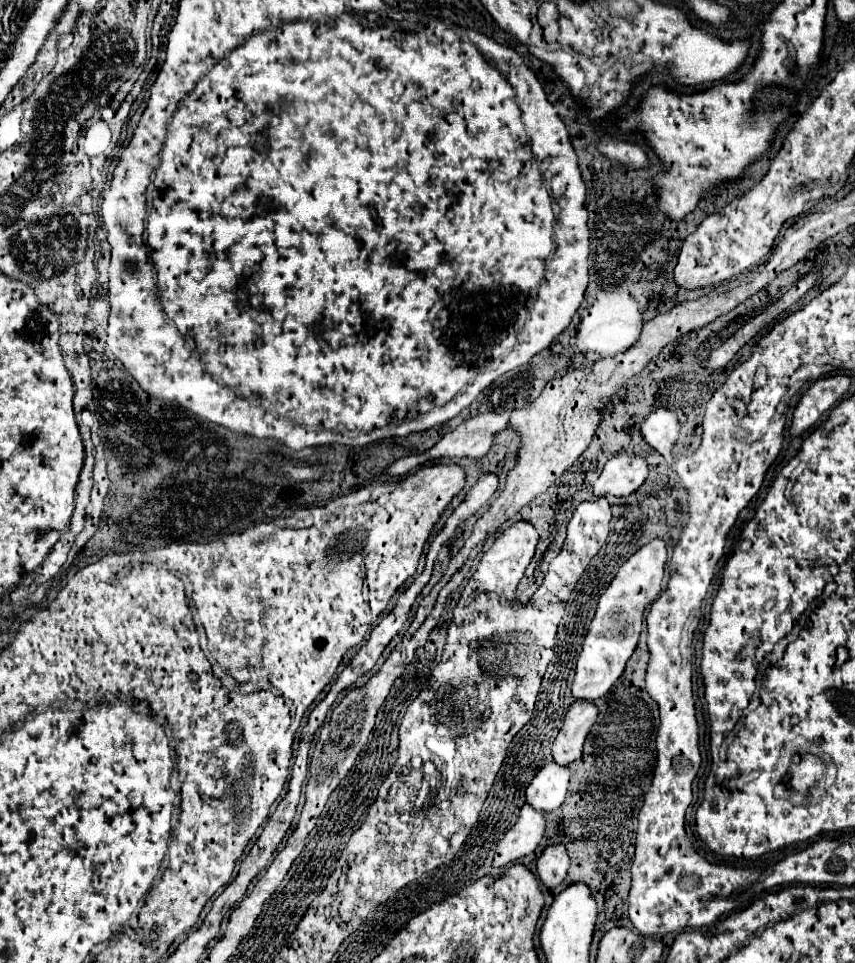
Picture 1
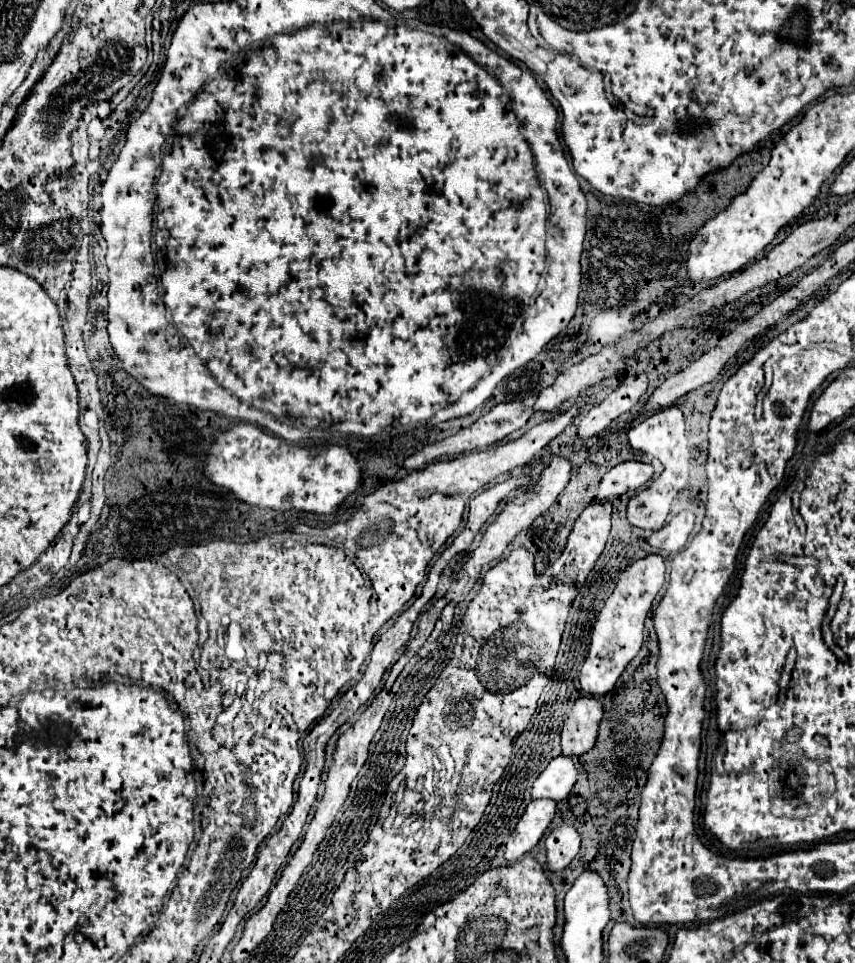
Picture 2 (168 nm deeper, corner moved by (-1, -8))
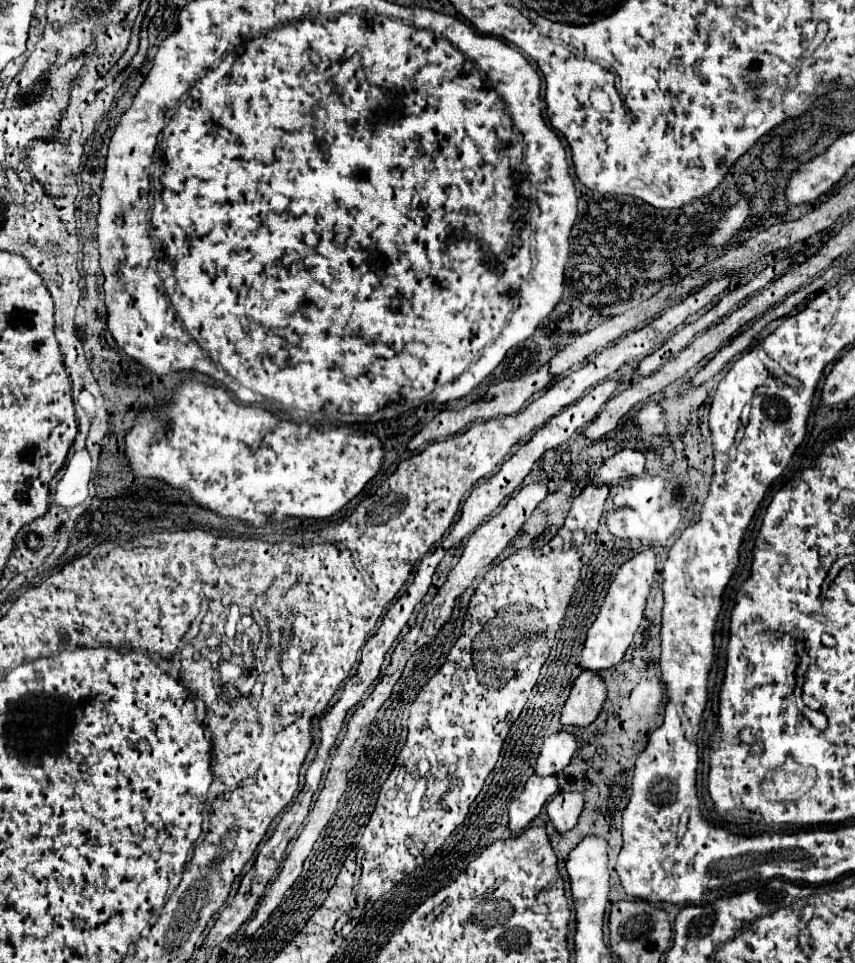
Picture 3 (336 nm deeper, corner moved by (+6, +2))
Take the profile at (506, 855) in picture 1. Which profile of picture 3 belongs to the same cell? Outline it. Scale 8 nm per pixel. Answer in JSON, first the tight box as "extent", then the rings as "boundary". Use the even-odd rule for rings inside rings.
{"extent":[508,775,558,835],"boundary":[[[532,775],[526,781],[526,787],[522,791],[522,795],[510,805],[510,823],[508,829],[512,831],[512,835],[522,833],[540,813],[542,805],[554,797],[558,791],[558,783],[556,777],[550,779],[542,779],[538,775]]]}

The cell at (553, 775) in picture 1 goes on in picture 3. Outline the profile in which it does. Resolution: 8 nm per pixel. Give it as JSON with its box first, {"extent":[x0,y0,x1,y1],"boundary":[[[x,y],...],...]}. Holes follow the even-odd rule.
{"extent":[536,733,576,777],"boundary":[[[556,733],[548,737],[536,761],[536,775],[540,777],[560,775],[570,763],[574,751],[576,751],[576,739],[570,733]]]}

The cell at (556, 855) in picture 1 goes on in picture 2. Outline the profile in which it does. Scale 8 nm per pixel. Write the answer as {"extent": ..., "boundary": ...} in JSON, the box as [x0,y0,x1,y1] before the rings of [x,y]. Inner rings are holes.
{"extent":[545,825,581,871],"boundary":[[[573,825],[555,827],[545,839],[547,867],[551,871],[565,869],[571,863],[571,859],[579,853],[579,843],[581,843],[581,833]]]}

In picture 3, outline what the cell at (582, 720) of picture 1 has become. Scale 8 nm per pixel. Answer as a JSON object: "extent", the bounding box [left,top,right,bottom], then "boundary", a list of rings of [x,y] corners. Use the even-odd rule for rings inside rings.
{"extent":[560,671,606,727],"boundary":[[[582,671],[574,681],[570,697],[562,709],[560,725],[562,727],[588,727],[600,713],[602,703],[606,701],[606,685],[598,675]]]}

